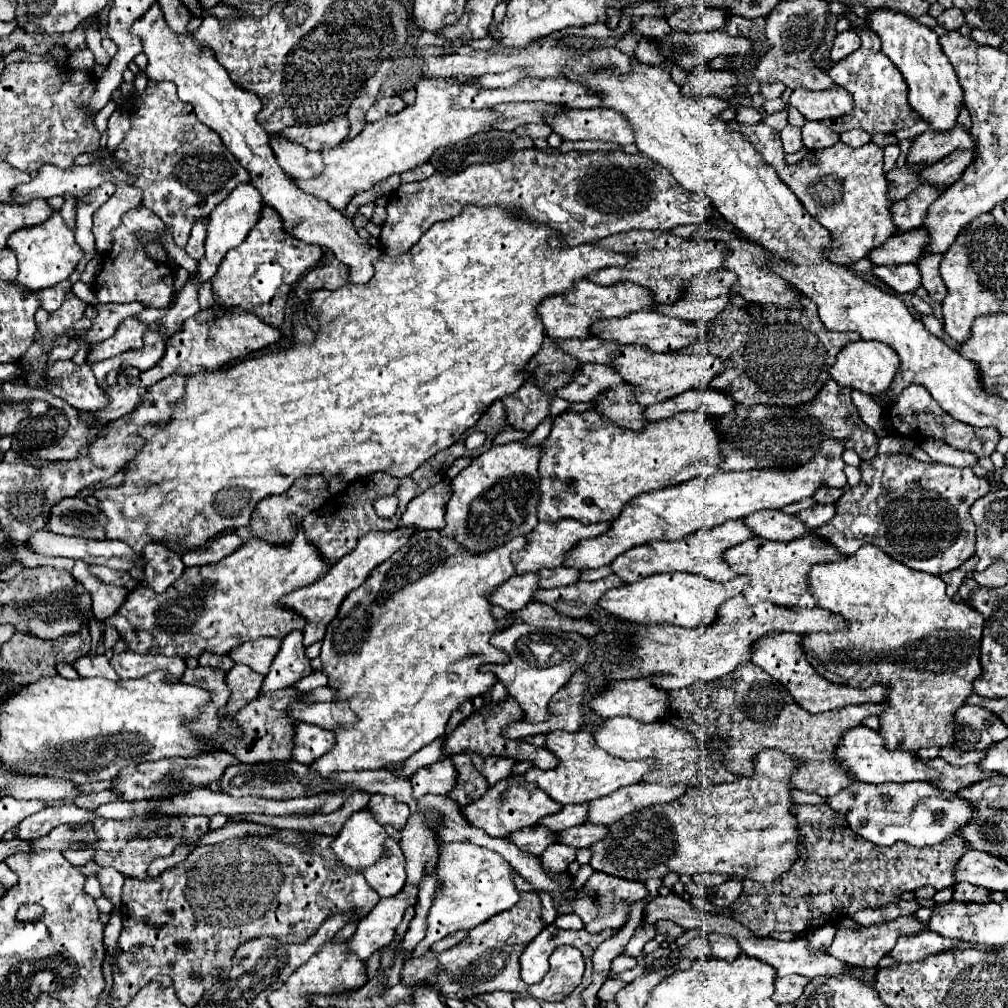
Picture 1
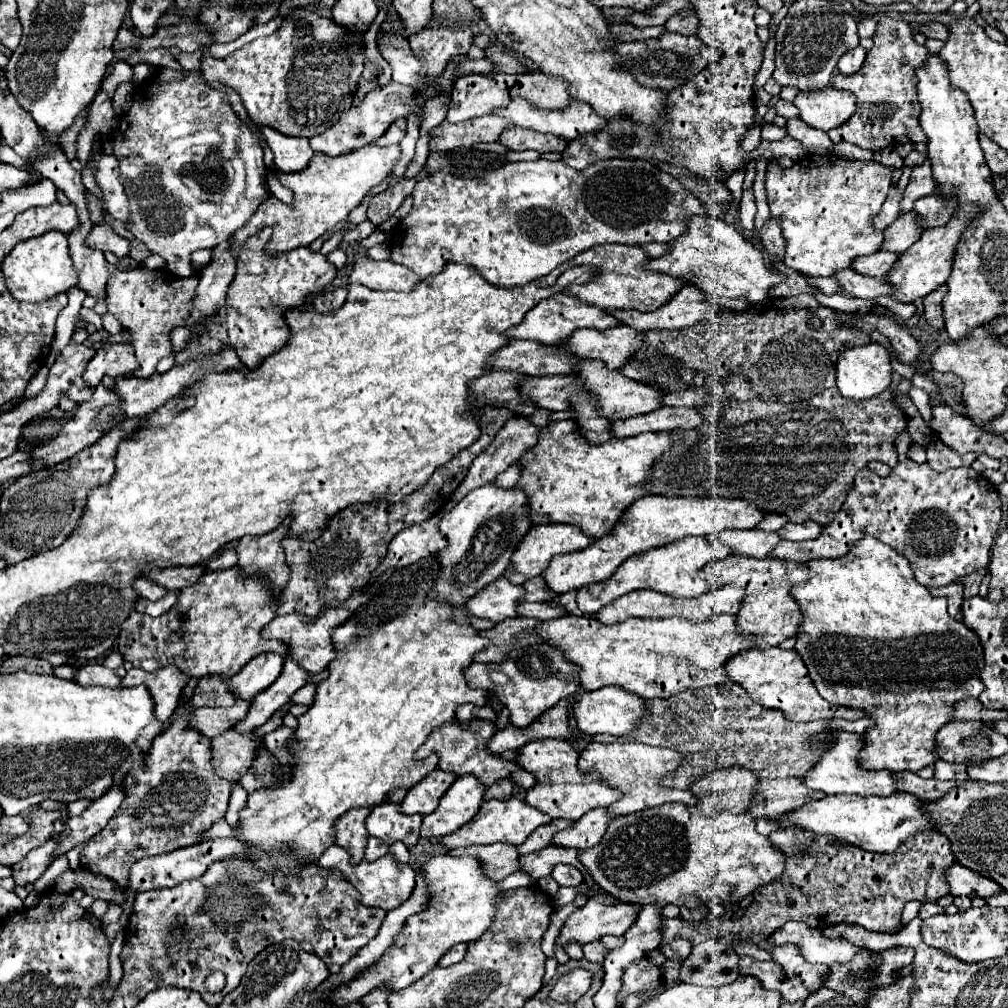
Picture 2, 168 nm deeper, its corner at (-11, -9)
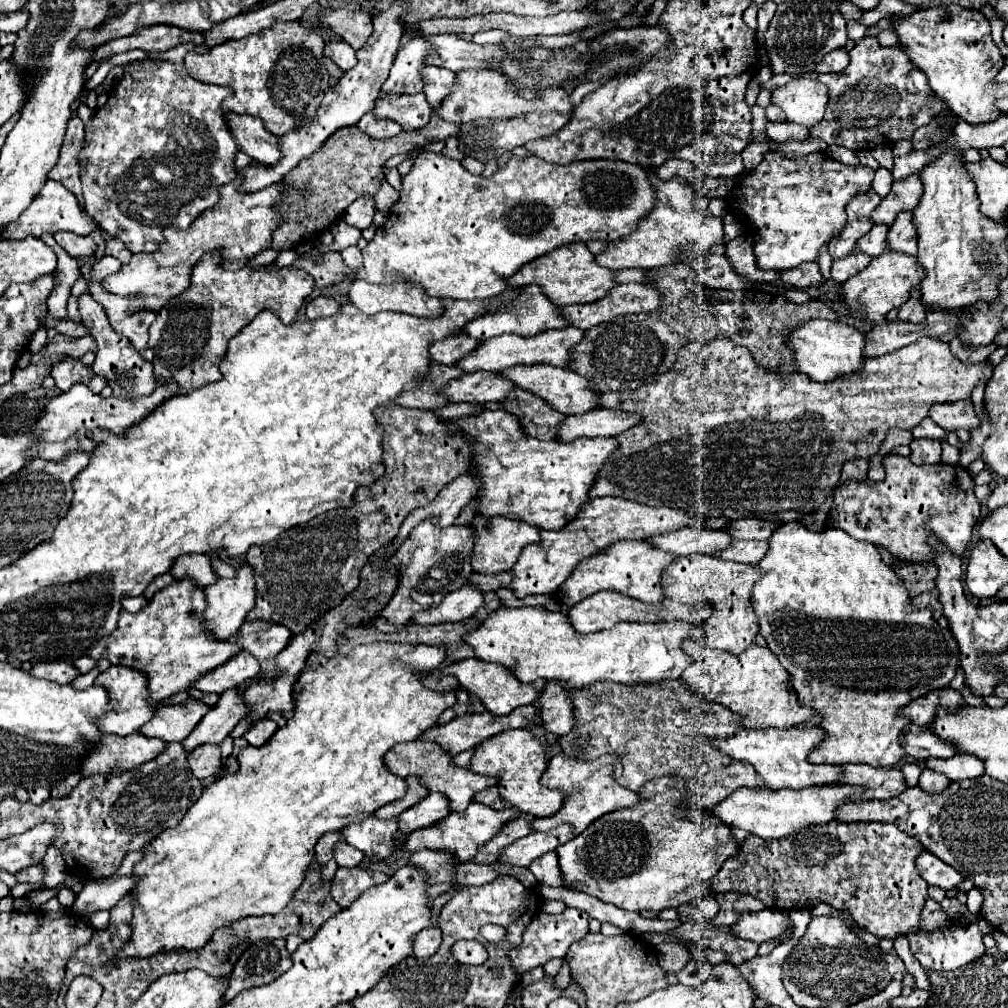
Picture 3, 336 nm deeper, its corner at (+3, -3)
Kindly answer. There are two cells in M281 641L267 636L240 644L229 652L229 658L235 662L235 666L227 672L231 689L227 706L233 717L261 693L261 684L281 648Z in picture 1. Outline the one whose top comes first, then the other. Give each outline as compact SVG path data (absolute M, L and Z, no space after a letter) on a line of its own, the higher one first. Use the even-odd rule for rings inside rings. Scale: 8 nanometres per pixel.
M273 636L252 640L230 651L229 658L235 663L249 666L257 674L266 676L281 648L281 641Z
M235 663L235 666L227 672L228 687L231 689L227 700L229 714L234 717L259 696L264 677L254 672L249 666Z

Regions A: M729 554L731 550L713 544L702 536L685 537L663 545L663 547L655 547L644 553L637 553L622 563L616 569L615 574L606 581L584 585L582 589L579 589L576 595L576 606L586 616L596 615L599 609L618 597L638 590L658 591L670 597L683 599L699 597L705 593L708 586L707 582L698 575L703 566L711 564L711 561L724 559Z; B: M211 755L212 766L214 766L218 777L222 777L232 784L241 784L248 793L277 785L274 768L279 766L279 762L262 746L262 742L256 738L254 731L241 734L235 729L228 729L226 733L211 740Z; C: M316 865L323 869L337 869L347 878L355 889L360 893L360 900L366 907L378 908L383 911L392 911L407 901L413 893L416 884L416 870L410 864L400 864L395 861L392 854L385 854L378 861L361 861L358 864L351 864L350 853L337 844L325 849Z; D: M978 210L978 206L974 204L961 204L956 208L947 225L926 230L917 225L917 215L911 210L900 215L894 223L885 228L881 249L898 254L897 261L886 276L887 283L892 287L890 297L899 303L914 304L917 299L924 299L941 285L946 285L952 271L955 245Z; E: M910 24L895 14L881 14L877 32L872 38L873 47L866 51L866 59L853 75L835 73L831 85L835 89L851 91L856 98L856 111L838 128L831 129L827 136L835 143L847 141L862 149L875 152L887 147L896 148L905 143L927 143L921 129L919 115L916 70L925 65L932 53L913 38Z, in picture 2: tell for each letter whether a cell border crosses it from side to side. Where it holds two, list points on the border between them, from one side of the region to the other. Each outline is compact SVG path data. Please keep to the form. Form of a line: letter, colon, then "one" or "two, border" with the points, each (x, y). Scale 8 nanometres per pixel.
A: one
B: two, border (261, 745), (254, 753), (253, 762), (238, 782)
C: one
D: two, border (924, 230), (909, 248), (898, 254)
E: one

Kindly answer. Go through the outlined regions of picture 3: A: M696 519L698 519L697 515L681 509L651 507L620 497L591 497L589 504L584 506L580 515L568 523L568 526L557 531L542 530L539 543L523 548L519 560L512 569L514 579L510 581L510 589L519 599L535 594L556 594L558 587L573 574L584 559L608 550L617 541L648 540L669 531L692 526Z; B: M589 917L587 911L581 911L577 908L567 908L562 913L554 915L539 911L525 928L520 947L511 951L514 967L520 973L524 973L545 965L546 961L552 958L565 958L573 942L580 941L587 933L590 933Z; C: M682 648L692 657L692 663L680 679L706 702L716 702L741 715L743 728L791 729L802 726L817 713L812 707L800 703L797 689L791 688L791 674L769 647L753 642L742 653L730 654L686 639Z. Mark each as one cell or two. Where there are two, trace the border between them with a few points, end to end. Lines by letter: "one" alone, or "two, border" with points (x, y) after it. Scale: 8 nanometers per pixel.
A: one
B: one
C: one

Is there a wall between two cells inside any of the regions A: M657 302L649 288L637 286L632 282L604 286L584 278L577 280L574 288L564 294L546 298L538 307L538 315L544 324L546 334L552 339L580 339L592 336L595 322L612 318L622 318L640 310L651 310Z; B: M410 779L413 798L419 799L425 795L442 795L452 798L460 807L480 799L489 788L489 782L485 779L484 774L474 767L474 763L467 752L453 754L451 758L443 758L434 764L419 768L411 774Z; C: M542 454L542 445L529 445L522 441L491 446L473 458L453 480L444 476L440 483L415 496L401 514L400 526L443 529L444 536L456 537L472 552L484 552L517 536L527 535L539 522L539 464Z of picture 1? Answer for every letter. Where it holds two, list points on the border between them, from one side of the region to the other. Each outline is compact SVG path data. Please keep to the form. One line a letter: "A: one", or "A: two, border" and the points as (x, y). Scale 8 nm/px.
A: one
B: two, border (451, 758), (457, 777), (455, 786), (447, 795)
C: two, border (451, 480), (449, 498), (444, 509), (443, 529)

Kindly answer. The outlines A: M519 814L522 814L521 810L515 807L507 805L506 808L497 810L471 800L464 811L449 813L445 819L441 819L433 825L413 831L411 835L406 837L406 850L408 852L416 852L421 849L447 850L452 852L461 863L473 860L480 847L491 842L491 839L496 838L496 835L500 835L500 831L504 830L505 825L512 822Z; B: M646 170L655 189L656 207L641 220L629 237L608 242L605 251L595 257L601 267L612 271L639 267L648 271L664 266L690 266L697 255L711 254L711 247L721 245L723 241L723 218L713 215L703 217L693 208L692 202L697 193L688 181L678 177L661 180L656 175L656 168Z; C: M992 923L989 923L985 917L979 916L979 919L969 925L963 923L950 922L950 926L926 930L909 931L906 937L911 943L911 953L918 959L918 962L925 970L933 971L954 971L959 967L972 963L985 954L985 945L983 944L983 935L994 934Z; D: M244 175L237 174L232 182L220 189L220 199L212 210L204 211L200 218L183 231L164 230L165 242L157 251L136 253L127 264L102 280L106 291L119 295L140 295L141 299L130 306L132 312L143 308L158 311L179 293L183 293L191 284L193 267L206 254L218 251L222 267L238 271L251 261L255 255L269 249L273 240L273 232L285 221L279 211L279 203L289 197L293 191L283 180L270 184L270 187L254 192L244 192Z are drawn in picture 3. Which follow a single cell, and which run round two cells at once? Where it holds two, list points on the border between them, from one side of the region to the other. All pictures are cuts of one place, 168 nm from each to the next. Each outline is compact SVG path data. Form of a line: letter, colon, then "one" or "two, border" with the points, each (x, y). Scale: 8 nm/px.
A: one
B: one
C: one
D: one

